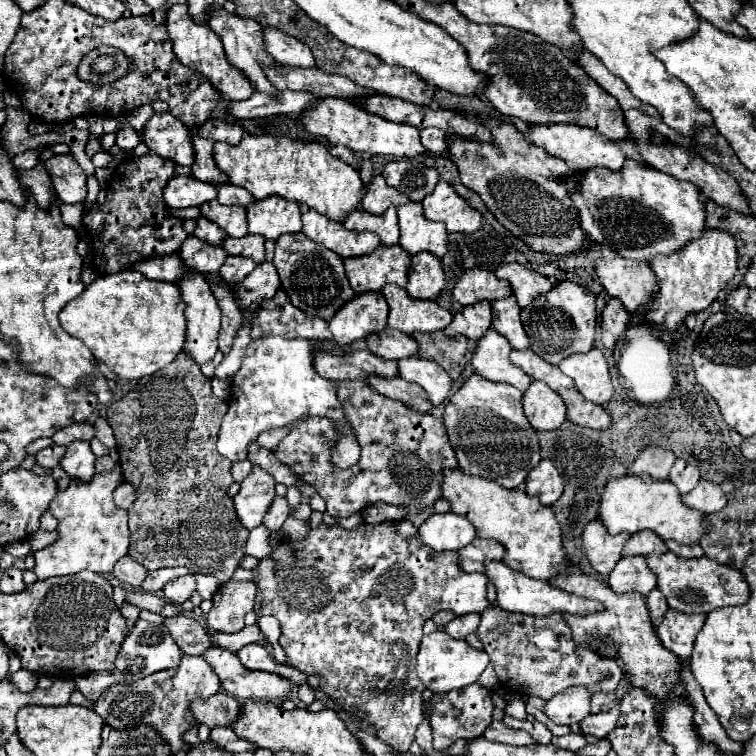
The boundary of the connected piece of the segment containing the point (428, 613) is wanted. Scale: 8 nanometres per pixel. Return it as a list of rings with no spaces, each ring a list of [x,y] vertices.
[[[403,520],[397,528],[391,526],[391,524],[363,524],[363,526],[359,526],[359,528],[351,530],[351,532],[341,528],[341,526],[325,526],[323,524],[319,528],[309,528],[309,534],[303,540],[295,540],[295,542],[293,540],[283,540],[277,546],[277,550],[271,552],[271,556],[281,560],[281,568],[277,570],[273,560],[267,558],[267,560],[261,560],[261,564],[253,570],[253,576],[255,576],[255,582],[257,582],[259,590],[261,590],[261,598],[263,598],[261,614],[271,614],[271,616],[275,616],[281,622],[279,644],[285,650],[289,666],[293,666],[293,668],[297,668],[297,670],[301,670],[305,674],[317,674],[321,692],[327,698],[337,702],[337,706],[341,710],[347,710],[353,718],[371,724],[377,730],[377,736],[385,744],[389,744],[391,748],[395,748],[399,752],[407,752],[409,746],[415,740],[417,726],[423,722],[423,698],[421,698],[421,692],[425,690],[425,686],[419,680],[419,676],[415,674],[415,656],[417,656],[417,648],[419,648],[421,636],[423,636],[421,628],[423,628],[425,620],[429,620],[439,610],[451,610],[457,616],[465,616],[465,614],[471,614],[471,612],[483,614],[491,606],[491,602],[487,600],[487,576],[485,574],[467,574],[467,572],[463,572],[459,566],[456,551],[437,552],[427,548],[425,544],[419,544],[417,528],[411,522],[407,522],[407,520]]]

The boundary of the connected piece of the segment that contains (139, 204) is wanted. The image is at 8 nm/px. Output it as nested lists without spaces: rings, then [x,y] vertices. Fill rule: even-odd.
[[[149,152],[145,156],[123,158],[115,170],[121,170],[121,176],[115,176],[115,180],[109,184],[105,204],[93,202],[83,212],[83,224],[87,232],[93,234],[91,248],[95,268],[101,274],[127,270],[139,260],[177,254],[183,240],[187,240],[183,220],[169,214],[163,200],[163,188],[175,176],[175,162]]]

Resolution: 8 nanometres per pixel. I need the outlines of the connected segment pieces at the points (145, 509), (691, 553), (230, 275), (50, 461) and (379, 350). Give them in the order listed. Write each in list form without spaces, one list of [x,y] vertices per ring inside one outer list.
[[[179,352],[169,366],[141,378],[133,390],[109,404],[107,422],[115,434],[123,480],[135,484],[137,492],[135,504],[129,508],[129,556],[147,570],[185,566],[191,574],[211,574],[219,584],[225,584],[241,566],[249,530],[239,524],[233,498],[227,492],[233,484],[231,460],[221,456],[215,448],[225,414],[227,402],[213,394],[211,380],[205,378],[201,368],[183,352]]]
[[[667,540],[665,544],[667,544],[667,548],[669,548],[671,552],[675,552],[675,554],[681,556],[681,558],[701,558],[701,556],[705,556],[705,552],[703,552],[703,548],[701,548],[699,544],[683,546],[683,544],[677,544],[675,540]]]
[[[229,256],[227,262],[223,264],[223,268],[219,270],[219,274],[229,282],[229,284],[237,284],[239,280],[243,280],[245,276],[251,274],[251,270],[257,264],[253,260],[247,260],[243,256]]]
[[[53,444],[53,446],[37,452],[37,464],[39,464],[41,468],[45,468],[45,470],[51,470],[51,468],[55,468],[55,466],[61,462],[63,454],[65,454],[65,446]]]
[[[385,328],[379,334],[371,334],[367,336],[367,348],[371,350],[371,354],[383,358],[383,360],[403,360],[403,358],[411,358],[417,356],[419,346],[413,340],[413,336],[403,334],[399,330],[393,328]]]

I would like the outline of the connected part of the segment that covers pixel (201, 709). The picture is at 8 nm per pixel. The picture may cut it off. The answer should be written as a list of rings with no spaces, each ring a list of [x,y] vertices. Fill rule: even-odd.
[[[219,692],[207,700],[195,700],[191,712],[199,724],[207,724],[209,728],[231,726],[241,716],[241,704],[233,696]]]

